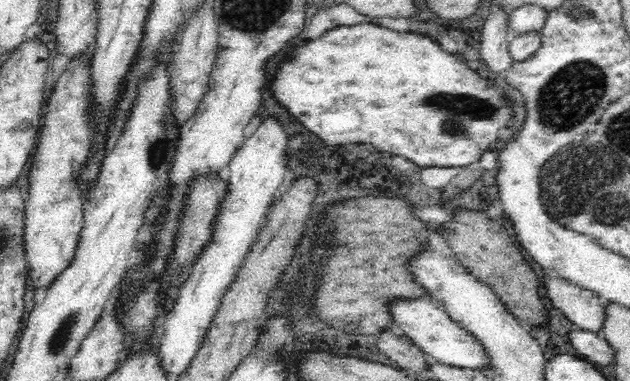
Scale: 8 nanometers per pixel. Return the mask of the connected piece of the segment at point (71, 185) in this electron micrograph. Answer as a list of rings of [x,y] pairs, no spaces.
[[[91,49],[74,62],[68,63],[52,89],[47,108],[43,111],[40,142],[32,158],[30,185],[25,202],[26,276],[32,290],[46,290],[74,260],[78,241],[85,226],[84,203],[78,189],[78,170],[86,161],[95,142],[94,132],[87,123],[87,90],[89,89]]]

